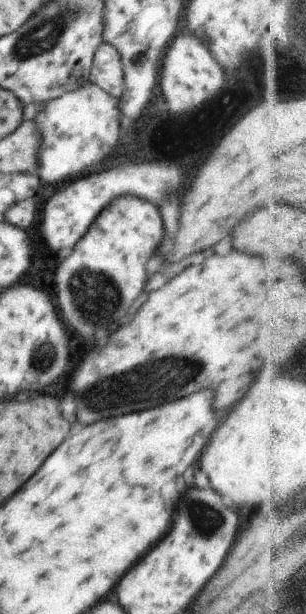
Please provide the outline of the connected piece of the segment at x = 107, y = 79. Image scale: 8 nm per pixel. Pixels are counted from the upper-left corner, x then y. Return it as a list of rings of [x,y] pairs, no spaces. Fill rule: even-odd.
[[[104,42],[97,47],[89,80],[115,98],[123,94],[125,90],[124,68],[121,54],[116,52],[115,46]]]

